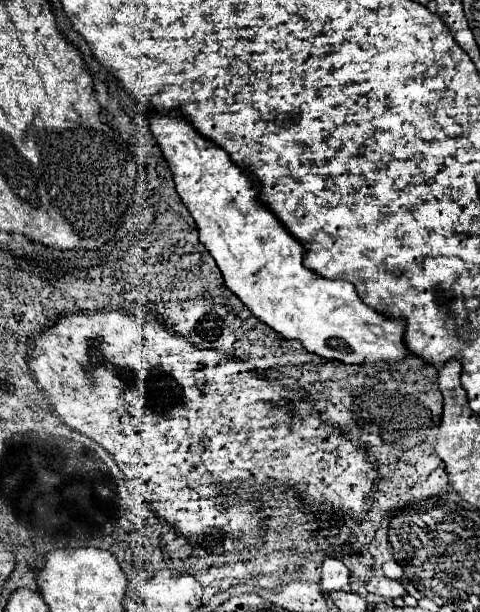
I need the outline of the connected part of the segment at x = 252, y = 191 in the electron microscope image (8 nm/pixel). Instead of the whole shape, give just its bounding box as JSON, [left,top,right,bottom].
[150,111,412,363]

